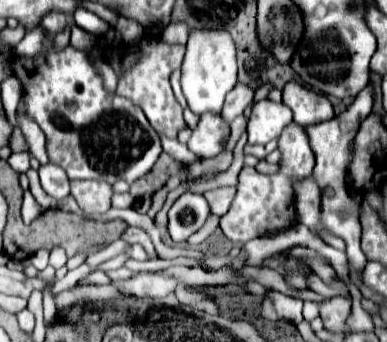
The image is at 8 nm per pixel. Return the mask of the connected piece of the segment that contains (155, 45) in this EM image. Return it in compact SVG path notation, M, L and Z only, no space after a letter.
M142 40L140 50L142 50L140 62L120 78L116 92L124 98L134 100L134 104L138 104L144 110L148 122L152 124L156 132L166 134L168 138L176 138L178 130L186 128L186 124L182 118L182 106L174 98L168 78L172 70L180 68L182 58L184 58L184 46L168 46L160 40Z

